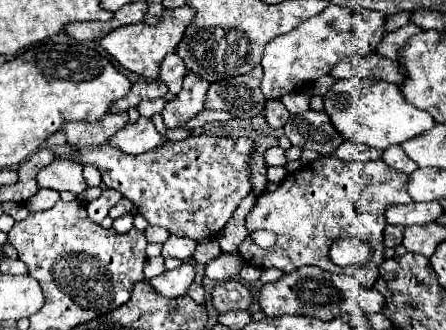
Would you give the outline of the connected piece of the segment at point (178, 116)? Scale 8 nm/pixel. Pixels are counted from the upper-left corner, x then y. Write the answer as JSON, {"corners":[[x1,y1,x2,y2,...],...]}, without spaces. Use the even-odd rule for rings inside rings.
{"corners":[[189,71,185,75,181,93,173,101,169,101,161,113,167,129,177,129,183,123,191,121,197,113,201,113,205,109,203,101,205,101,207,89,209,89,209,83]]}

